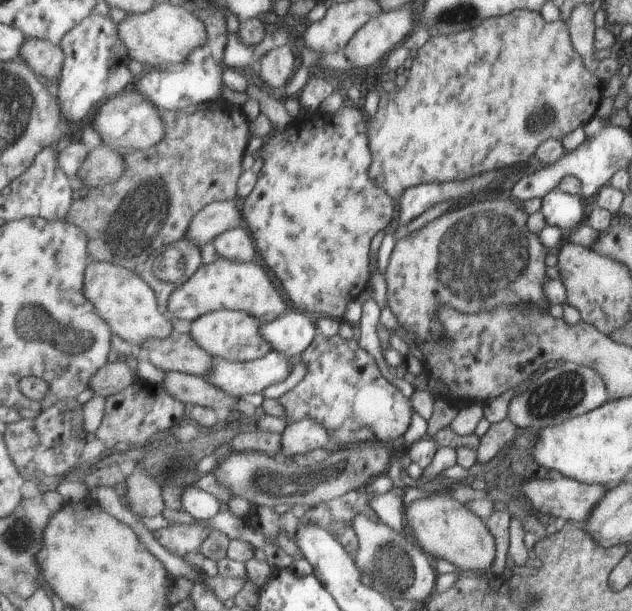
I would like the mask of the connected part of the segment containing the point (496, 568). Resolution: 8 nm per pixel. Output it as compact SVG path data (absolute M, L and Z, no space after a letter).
M506 509L503 511L494 511L492 515L485 520L485 525L495 538L496 556L492 563L491 574L499 576L501 579L506 568L510 524L511 517Z

